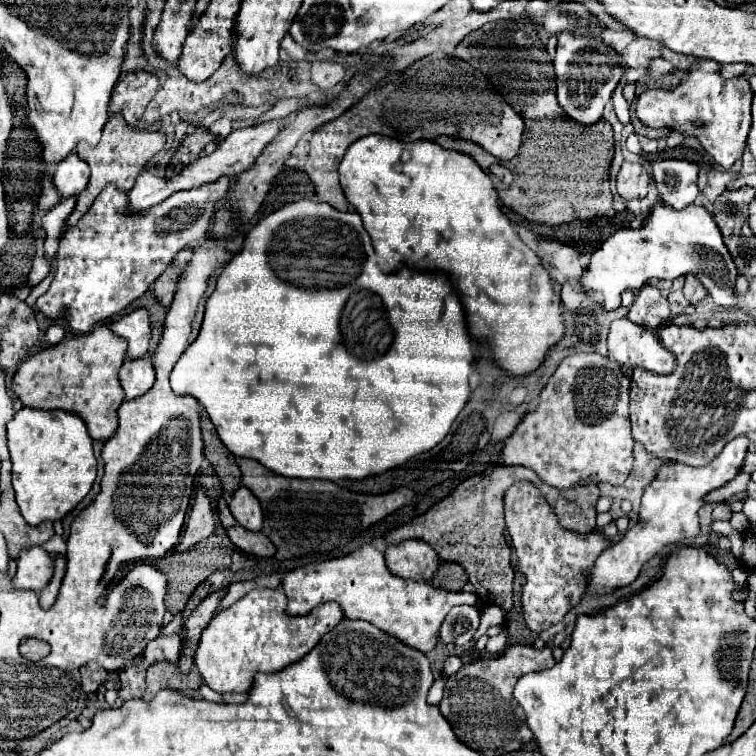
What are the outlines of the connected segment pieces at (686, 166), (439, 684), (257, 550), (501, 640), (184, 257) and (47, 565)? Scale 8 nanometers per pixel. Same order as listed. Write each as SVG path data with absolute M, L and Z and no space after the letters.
M658 159L652 163L652 175L658 191L662 193L662 201L672 205L674 209L684 209L690 205L696 195L696 179L700 167L686 159Z
M442 675L440 679L434 681L434 685L430 687L430 693L428 693L428 703L432 703L432 705L438 705L440 703L442 693L444 693L444 681L448 681L446 675Z
M224 499L218 501L218 513L220 513L220 521L224 525L224 529L228 531L228 537L232 539L232 543L246 551L246 553L252 553L260 559L268 559L276 553L276 547L272 545L272 541L268 541L268 537L264 533L252 533L244 527L240 527L240 523L232 517L232 513L228 511L228 505Z
M500 633L500 635L494 635L490 637L490 641L486 643L486 651L488 653L500 653L506 645L506 633Z
M184 249L182 255L178 255L172 265L168 265L168 269L154 281L152 289L154 289L154 295L160 299L162 305L170 305L172 303L172 297L176 295L176 285L180 281L180 275L182 271L188 267L188 261L192 257L194 249Z
M42 547L24 549L18 557L18 571L14 575L16 589L32 589L42 591L48 587L54 575L54 557Z

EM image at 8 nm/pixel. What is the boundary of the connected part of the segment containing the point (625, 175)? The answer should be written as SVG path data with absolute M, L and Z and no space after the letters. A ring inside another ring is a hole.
M624 161L618 173L618 193L624 199L642 199L646 197L650 183L650 175L642 163L630 163Z

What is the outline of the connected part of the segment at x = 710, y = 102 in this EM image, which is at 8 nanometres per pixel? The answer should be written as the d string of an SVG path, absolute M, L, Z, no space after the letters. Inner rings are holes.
M697 59L694 67L686 71L686 81L682 81L678 87L670 91L650 89L642 93L636 101L636 115L648 127L670 127L680 129L684 135L698 137L702 147L714 157L714 161L724 169L730 169L746 149L752 121L752 97L754 91L744 75L724 79L717 62ZM696 121L700 121L702 125L696 125Z

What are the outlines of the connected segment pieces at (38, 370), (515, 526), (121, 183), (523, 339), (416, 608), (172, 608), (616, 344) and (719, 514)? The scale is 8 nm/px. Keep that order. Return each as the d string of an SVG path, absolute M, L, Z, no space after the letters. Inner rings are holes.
M98 325L94 331L90 331L88 335L72 335L64 341L60 341L54 347L46 347L38 353L34 353L32 357L28 357L26 361L22 361L18 365L18 371L14 375L14 383L12 383L12 391L22 399L24 407L36 407L36 409L64 409L64 411L72 411L78 413L92 439L110 439L116 429L118 429L118 407L124 401L124 389L118 381L118 371L120 365L126 359L126 347L128 343L118 337L116 333L110 333L110 325Z
M520 481L506 491L504 509L506 529L518 555L518 567L526 575L526 585L522 587L524 619L532 631L540 633L562 621L564 615L582 599L582 575L590 573L596 555L606 549L608 539L600 531L578 535L562 529L542 493L526 481Z
M114 113L110 115L108 123L104 125L104 131L102 131L102 139L96 147L90 147L86 143L80 143L76 147L76 153L80 159L84 159L88 165L90 165L90 171L92 171L92 177L90 177L90 183L86 187L86 191L82 191L78 195L78 201L76 201L76 209L72 211L72 215L68 217L66 225L64 227L72 227L92 205L92 201L96 199L96 195L106 187L106 185L116 185L120 191L130 191L132 185L134 185L134 179L138 177L138 173L146 167L148 159L152 159L162 147L164 147L164 133L160 131L138 131L134 127L128 127L126 121L122 119L122 115Z
M368 135L346 149L340 163L340 185L372 237L380 269L392 273L408 265L418 271L446 271L456 281L472 337L476 341L490 341L494 361L508 373L526 375L534 371L548 347L562 339L564 325L554 281L542 267L536 251L524 245L512 229L508 217L500 211L492 179L470 155L444 149L434 141L404 143L384 135Z
M364 545L362 549L344 557L298 567L284 575L282 587L288 597L286 611L290 615L306 615L324 601L336 601L340 603L346 619L366 619L378 629L398 637L400 641L416 647L422 653L428 653L436 647L440 639L438 629L454 605L466 603L482 609L476 593L448 593L444 589L432 587L426 581L396 577L394 573L390 573L384 561L384 553L380 553L374 545Z
M216 529L212 533L210 539L200 541L200 545L194 545L192 549L184 551L184 553L168 553L162 559L152 559L152 565L158 567L160 571L166 573L168 579L168 593L166 593L166 609L170 613L180 613L188 601L188 597L192 595L192 591L214 571L222 571L228 569L232 563L232 555L238 549L230 543L230 539L226 535L220 535L220 529Z
M626 317L612 321L608 353L624 367L642 367L658 375L670 373L676 365L676 357L660 345L660 339L650 329L640 329Z
M728 501L718 503L718 505L714 507L714 511L712 511L712 519L714 519L714 521L718 521L718 519L728 521L732 515L734 515L734 513L732 513L732 509L730 509L730 503L728 503Z

